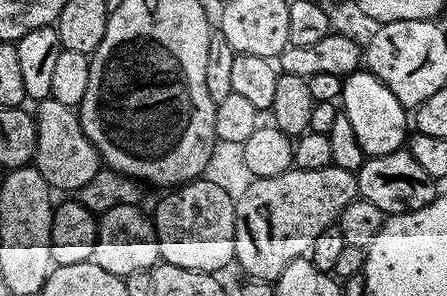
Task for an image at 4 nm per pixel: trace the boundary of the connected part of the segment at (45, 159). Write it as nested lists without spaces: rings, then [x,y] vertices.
[[[53,99],[37,101],[34,125],[36,126],[36,150],[34,151],[33,167],[44,174],[44,182],[50,184],[51,189],[58,188],[62,194],[74,194],[78,189],[83,188],[92,177],[94,177],[100,167],[100,157],[98,151],[92,146],[90,139],[84,134],[81,122],[78,121],[77,111],[73,107],[65,105]]]

